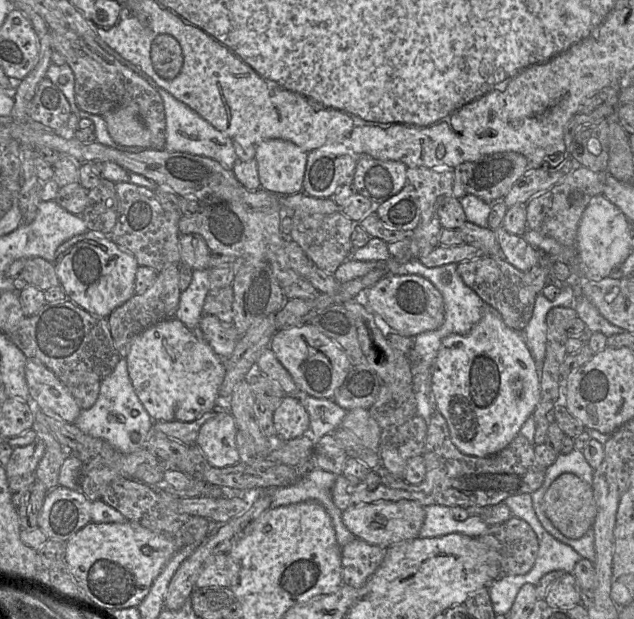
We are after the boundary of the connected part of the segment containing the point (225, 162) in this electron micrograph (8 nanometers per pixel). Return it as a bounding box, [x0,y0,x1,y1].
[95,35,238,170]

